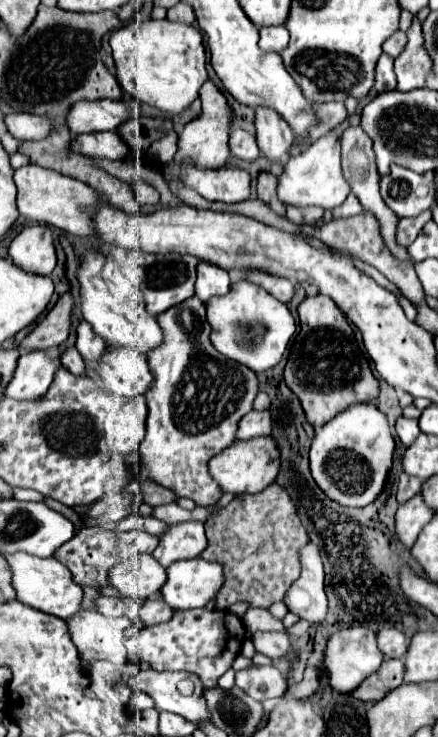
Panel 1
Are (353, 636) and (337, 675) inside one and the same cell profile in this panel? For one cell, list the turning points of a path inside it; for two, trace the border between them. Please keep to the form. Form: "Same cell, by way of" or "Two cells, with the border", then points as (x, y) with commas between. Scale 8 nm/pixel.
Same cell, by way of (347, 656)

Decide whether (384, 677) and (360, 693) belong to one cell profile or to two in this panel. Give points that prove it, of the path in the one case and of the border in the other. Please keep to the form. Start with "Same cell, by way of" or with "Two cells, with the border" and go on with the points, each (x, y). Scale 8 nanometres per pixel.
Same cell, by way of (373, 686)

